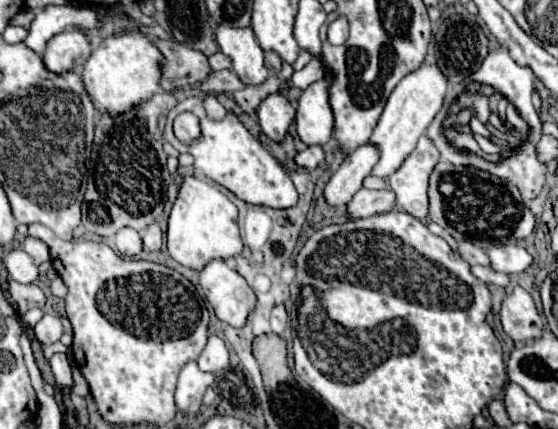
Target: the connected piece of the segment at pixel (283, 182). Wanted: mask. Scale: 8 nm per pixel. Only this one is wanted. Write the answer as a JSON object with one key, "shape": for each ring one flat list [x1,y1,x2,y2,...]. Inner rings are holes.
{"shape":[[186,98,178,102,178,106,168,114,166,130,164,130,166,140,176,146,180,152,190,152,194,156,194,166,204,172,206,178,222,184,230,192,234,192,240,200,248,204,258,204,258,206,270,206,270,208,290,208,298,202,298,192,288,178,284,166,274,158,270,150,266,150,236,118,234,112,228,112,224,120,216,122,210,120,202,108,200,98],[182,112,192,112,200,120,200,138,194,144,182,144,172,130,172,122,176,116]]}

